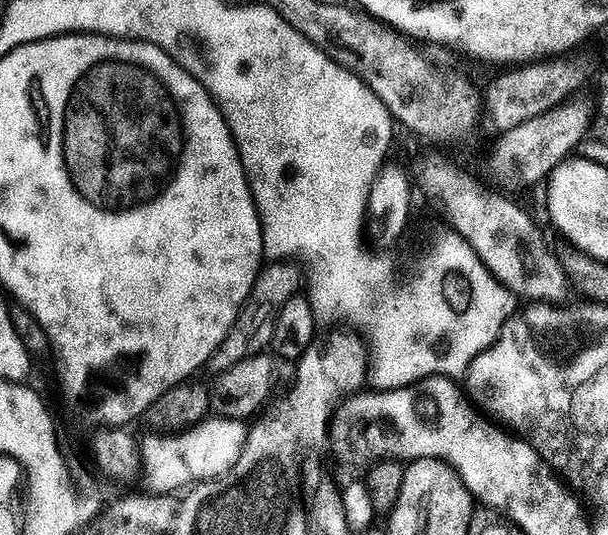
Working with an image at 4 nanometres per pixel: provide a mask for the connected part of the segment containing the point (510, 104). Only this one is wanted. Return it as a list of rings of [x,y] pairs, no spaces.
[[[548,59],[538,61],[527,65],[522,65],[520,69],[514,69],[502,74],[496,78],[484,91],[484,107],[498,129],[497,132],[503,133],[521,127],[522,124],[546,114],[554,108],[559,108],[562,99],[572,96],[576,91],[580,90],[588,81],[590,73],[587,65],[582,61],[556,61],[560,59]]]

